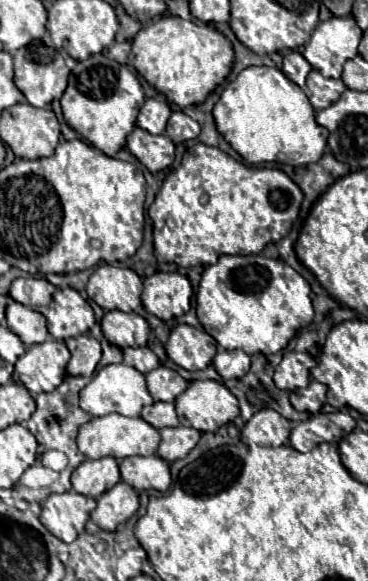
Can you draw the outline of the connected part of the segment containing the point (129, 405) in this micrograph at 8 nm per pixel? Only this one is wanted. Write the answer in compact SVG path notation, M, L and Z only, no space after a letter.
M126 363L102 367L92 377L92 381L80 391L80 407L86 413L90 413L92 417L102 417L108 413L120 413L124 417L140 417L142 407L152 405L152 403L154 403L154 399L148 393L144 375L140 371L136 371L134 367L128 367Z

